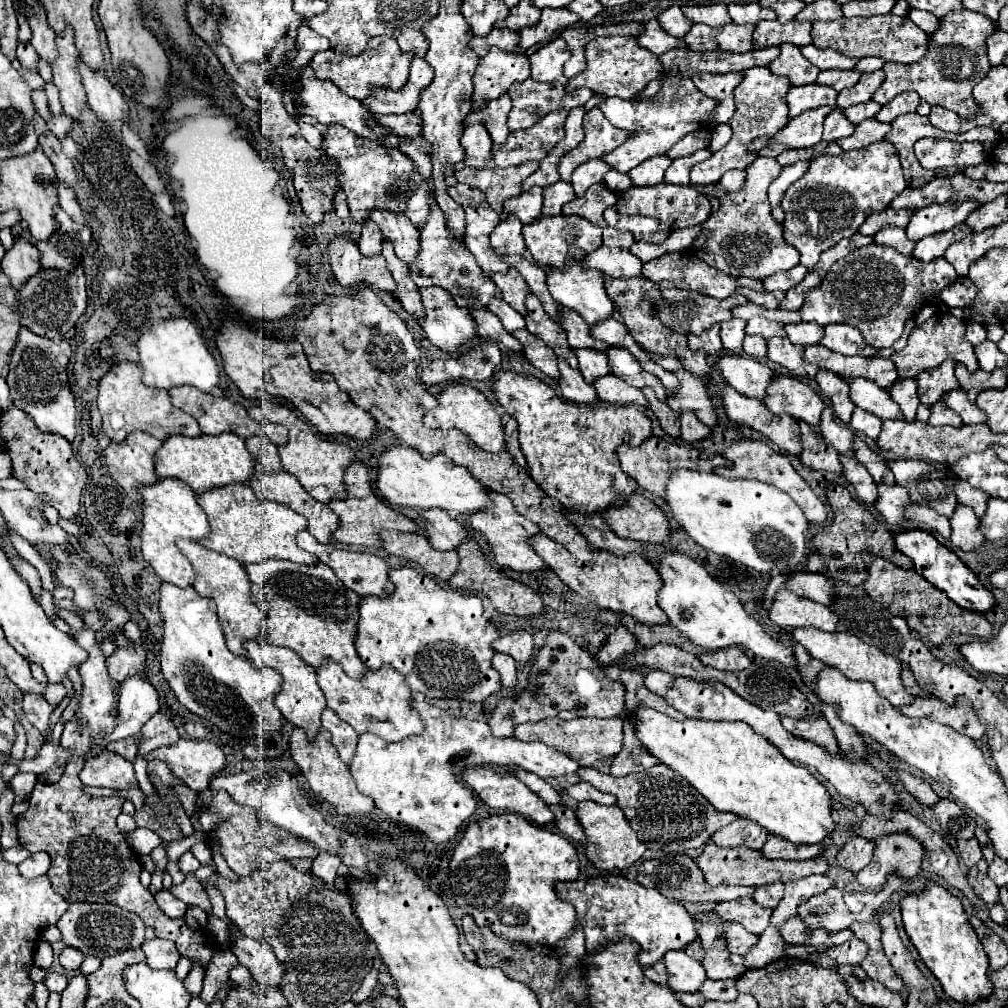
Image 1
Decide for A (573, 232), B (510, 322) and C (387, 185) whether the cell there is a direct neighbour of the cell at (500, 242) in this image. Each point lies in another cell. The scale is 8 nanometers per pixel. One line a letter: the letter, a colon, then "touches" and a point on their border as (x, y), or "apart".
A: touches (522, 237)
B: apart
C: apart

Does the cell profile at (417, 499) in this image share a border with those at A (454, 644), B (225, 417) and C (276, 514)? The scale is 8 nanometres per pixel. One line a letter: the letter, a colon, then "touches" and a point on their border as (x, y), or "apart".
A: apart
B: apart
C: apart

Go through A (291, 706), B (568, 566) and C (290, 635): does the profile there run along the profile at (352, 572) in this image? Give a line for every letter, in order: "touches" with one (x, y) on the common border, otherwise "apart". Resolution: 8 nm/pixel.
A: apart
B: apart
C: touches (339, 578)

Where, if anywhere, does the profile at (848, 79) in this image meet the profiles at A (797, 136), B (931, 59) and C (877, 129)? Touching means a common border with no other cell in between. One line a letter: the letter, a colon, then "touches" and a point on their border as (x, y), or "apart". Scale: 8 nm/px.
A: apart
B: apart
C: apart

